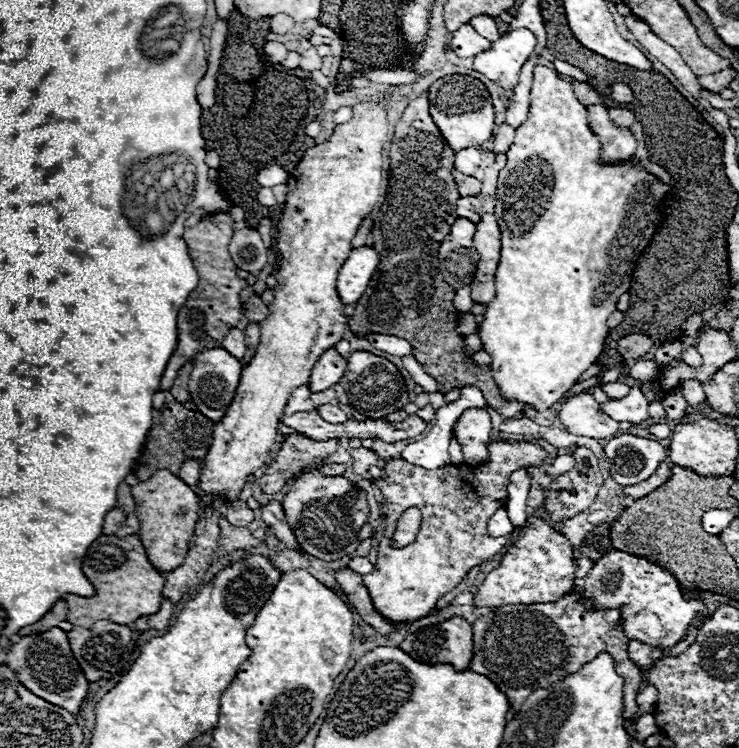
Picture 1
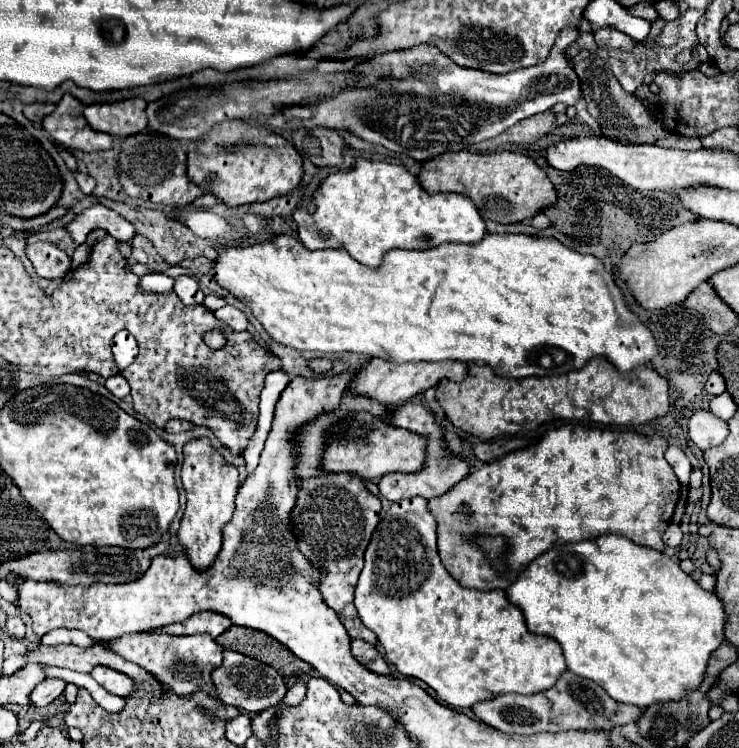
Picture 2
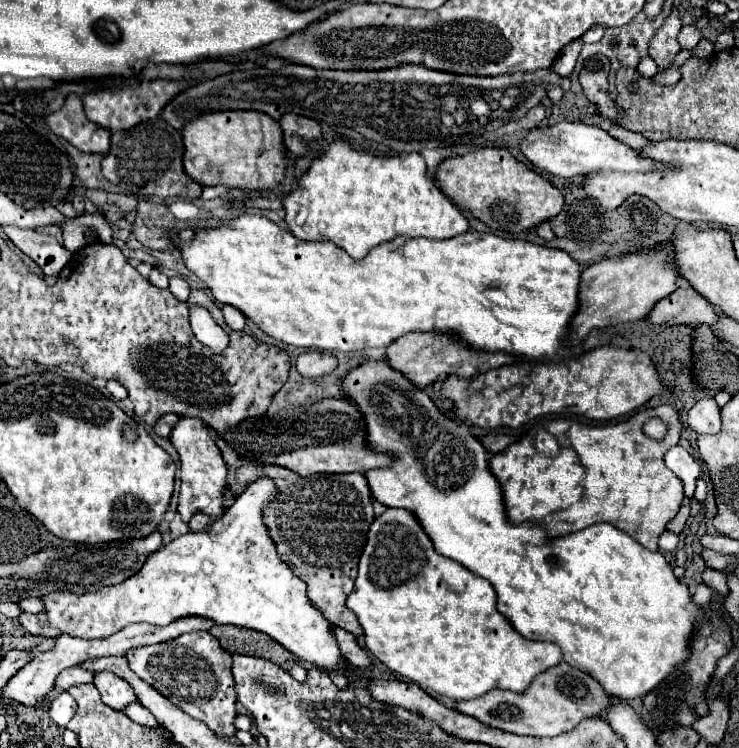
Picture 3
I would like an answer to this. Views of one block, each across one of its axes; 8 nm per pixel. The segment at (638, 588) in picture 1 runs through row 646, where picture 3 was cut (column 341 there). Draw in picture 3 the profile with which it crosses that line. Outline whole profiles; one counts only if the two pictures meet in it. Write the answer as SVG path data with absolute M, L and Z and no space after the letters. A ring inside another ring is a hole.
M258 480L242 496L238 496L232 508L224 512L224 516L210 528L210 532L188 532L172 540L170 544L150 554L140 572L116 586L106 586L100 592L90 592L82 596L70 592L52 592L44 596L42 602L46 606L48 624L70 636L108 638L132 622L166 626L184 616L202 616L214 620L216 624L234 624L264 632L286 650L290 650L294 656L312 662L318 668L344 670L346 664L344 660L340 660L340 648L336 648L336 640L332 640L332 626L328 624L328 620L324 620L324 616L316 612L316 608L312 608L306 596L304 580L294 576L288 564L284 564L276 556L276 546L272 544L268 530L262 524L262 508L264 504L268 504L268 500L272 500L274 494L276 488L272 480Z

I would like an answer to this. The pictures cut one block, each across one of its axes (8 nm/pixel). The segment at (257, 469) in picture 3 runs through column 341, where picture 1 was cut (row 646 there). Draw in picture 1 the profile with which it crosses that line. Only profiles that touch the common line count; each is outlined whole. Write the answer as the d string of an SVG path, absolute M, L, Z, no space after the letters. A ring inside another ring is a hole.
M564 596L552 604L518 604L518 606L504 606L494 612L488 612L480 616L472 628L474 628L474 658L470 662L470 670L476 670L478 674L484 674L486 678L492 678L496 682L498 690L504 690L512 712L518 712L522 702L532 694L532 690L548 688L552 682L558 682L560 678L566 678L568 674L574 674L584 666L584 662L592 662L596 654L608 652L612 658L616 658L616 672L624 678L624 718L632 718L634 712L638 712L636 694L640 692L642 684L642 672L640 668L628 658L628 638L618 628L620 612L618 610L600 610L600 612L588 612L582 604L574 602L574 596Z

